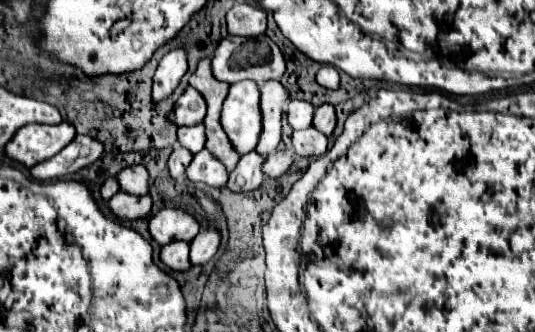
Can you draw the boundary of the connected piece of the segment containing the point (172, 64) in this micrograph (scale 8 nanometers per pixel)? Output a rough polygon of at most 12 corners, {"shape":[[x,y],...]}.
{"shape":[[186,47],[166,53],[154,73],[156,101],[166,99],[188,71]]}

